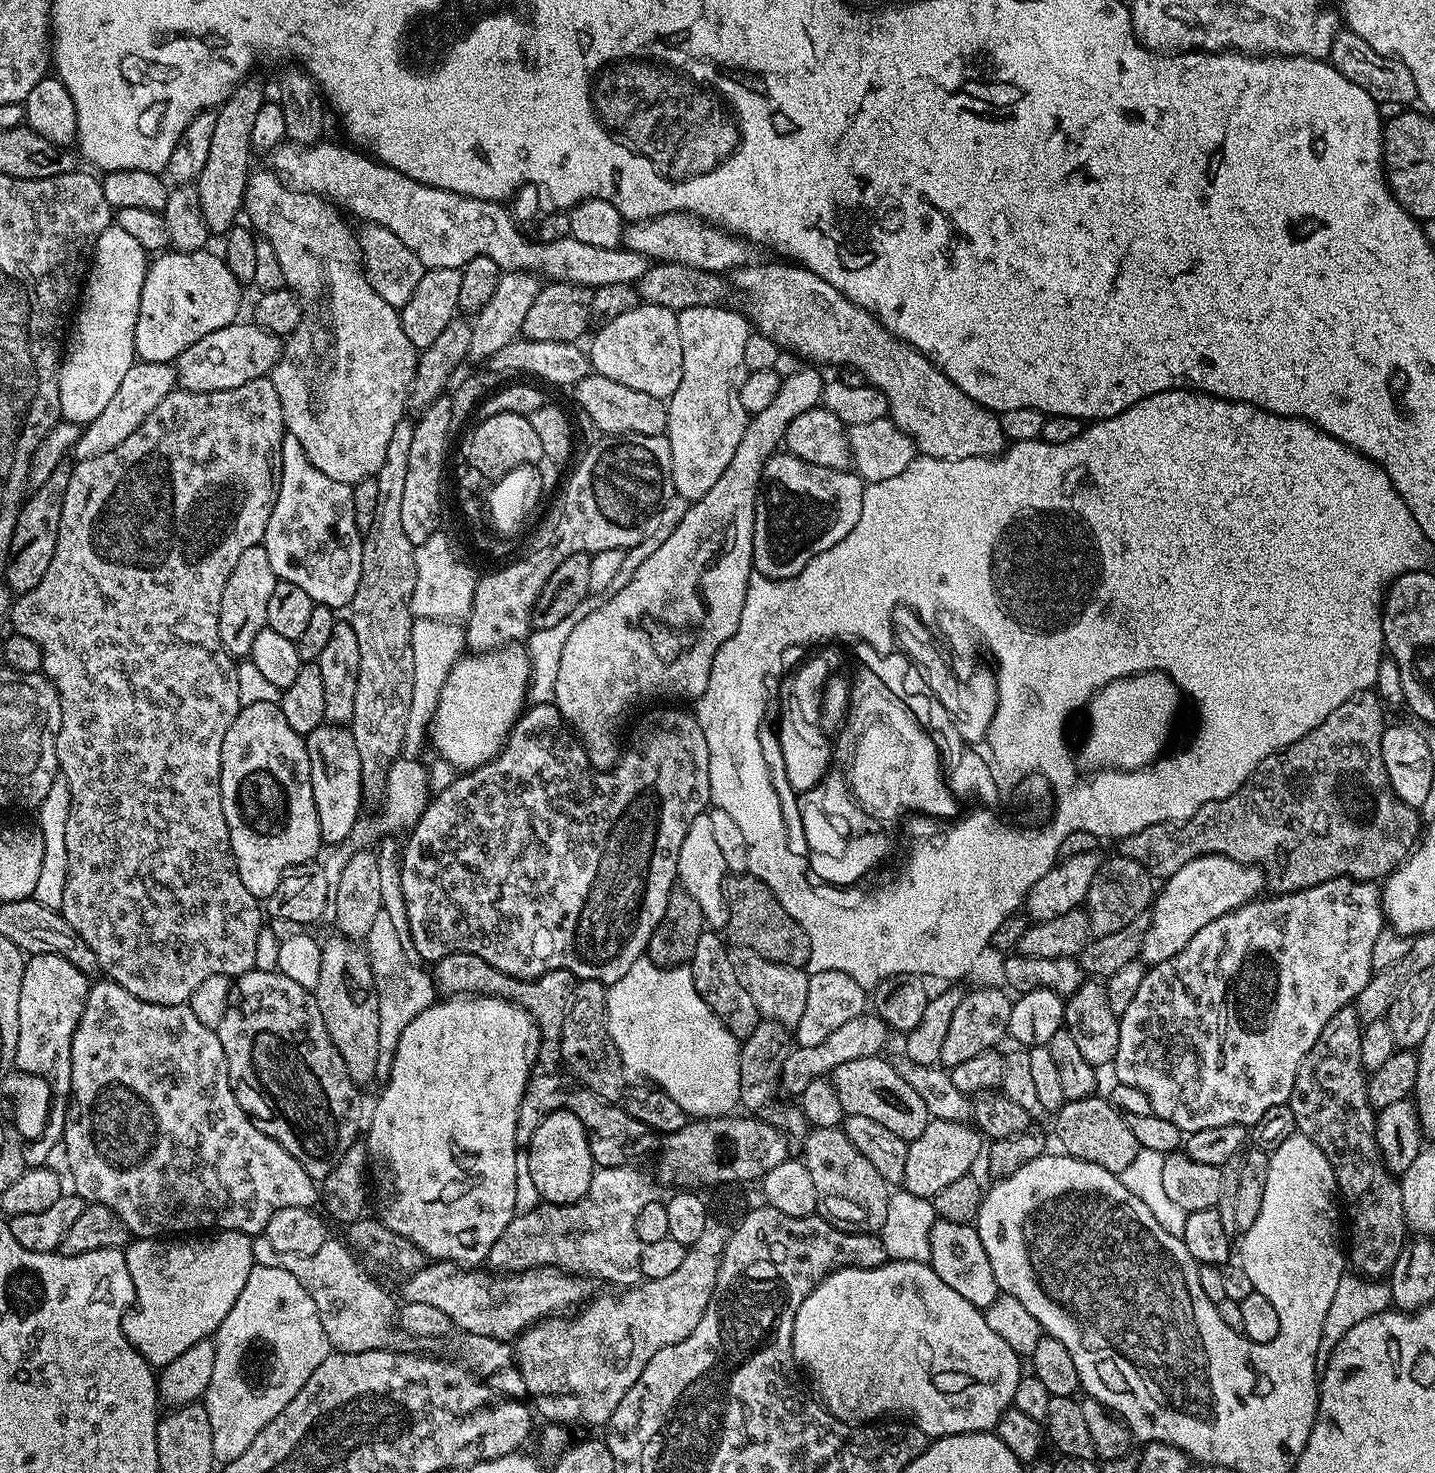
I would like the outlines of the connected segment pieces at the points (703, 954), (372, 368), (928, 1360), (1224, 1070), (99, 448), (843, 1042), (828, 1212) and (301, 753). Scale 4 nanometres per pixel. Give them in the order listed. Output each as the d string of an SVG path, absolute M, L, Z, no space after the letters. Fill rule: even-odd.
M706 930L698 938L698 946L694 946L690 967L694 978L694 990L698 990L702 1002L706 1002L710 1010L714 1010L714 1014L722 1022L722 1026L730 1030L730 1034L743 1041L754 1032L762 1017L758 1006L754 1006L754 998L746 994L742 982L738 982L734 975L734 966L730 966L728 950L729 945L719 931Z
M265 170L265 172L253 171L249 175L246 216L252 219L250 221L251 227L263 239L268 240L270 246L274 246L274 254L278 254L278 262L282 262L285 285L300 299L300 321L298 326L292 331L292 335L287 337L280 360L277 361L270 373L274 390L278 390L278 402L282 402L284 427L287 435L298 438L298 442L302 442L302 450L306 454L306 458L310 458L310 462L315 468L322 470L322 474L326 474L326 478L334 478L334 482L355 486L361 480L375 477L376 473L380 471L382 462L386 462L386 446L389 445L390 437L394 434L394 426L398 426L398 422L405 419L406 416L404 404L406 408L410 400L410 389L412 379L416 373L418 350L412 345L410 338L406 338L406 334L402 330L398 309L390 306L390 302L386 302L381 298L374 290L374 286L370 286L368 275L364 273L357 233L354 228L352 232L351 226L344 221L343 215L345 216L345 213L332 201L326 200L322 196L316 196L313 192L302 192L298 188L285 184L271 170Z
M889 1260L887 1264L873 1268L838 1268L834 1272L829 1272L812 1289L812 1292L802 1302L802 1306L798 1306L792 1335L792 1358L803 1371L804 1368L808 1371L815 1395L834 1418L847 1424L856 1424L857 1422L876 1422L881 1418L891 1417L888 1416L891 1412L897 1412L900 1415L897 1417L918 1425L929 1438L957 1436L967 1432L992 1432L998 1418L1007 1408L1012 1407L1014 1390L1018 1390L1018 1382L1022 1375L1022 1369L1020 1369L1022 1356L1010 1346L1006 1346L1004 1338L998 1338L998 1334L990 1330L990 1325L986 1323L981 1309L966 1302L966 1298L962 1298L958 1290L946 1286L946 1282L942 1282L942 1278L938 1278L938 1274L932 1269L931 1263L923 1264L905 1260Z
M1339 876L1333 880L1322 882L1318 886L1303 888L1297 892L1276 894L1273 900L1257 898L1250 904L1243 904L1227 912L1222 918L1202 926L1174 958L1161 964L1153 964L1147 969L1138 994L1131 999L1130 1006L1119 1015L1120 1033L1118 1034L1118 1050L1114 1061L1115 1079L1126 1086L1138 1086L1146 1098L1150 1098L1152 1115L1166 1118L1166 1122L1174 1122L1181 1133L1207 1130L1210 1126L1230 1126L1243 1124L1255 1126L1272 1106L1287 1104L1294 1090L1294 1078L1298 1074L1301 1062L1310 1054L1314 1042L1318 1042L1318 1034L1322 1034L1322 1026L1338 1014L1338 1010L1349 1007L1356 996L1366 986L1373 975L1372 955L1374 942L1378 942L1378 934L1386 927L1382 892L1373 881L1351 880L1348 876Z
M145 360L132 364L130 370L126 370L126 378L122 378L122 386L118 386L118 394L110 398L106 410L102 410L102 414L98 414L98 418L90 421L81 431L74 449L75 459L89 460L106 450L114 450L114 446L122 446L122 442L126 442L126 438L130 438L130 434L142 426L154 406L158 406L158 402L162 402L162 398L169 396L176 387L177 375L172 364Z
M875 1014L850 1018L850 1022L838 1026L838 1030L834 1030L834 1034L826 1038L826 1042L818 1042L818 1046L793 1047L785 1058L779 1083L783 1090L785 1088L792 1095L792 1098L799 1098L802 1090L806 1090L806 1086L810 1086L812 1080L827 1077L838 1066L842 1066L842 1062L854 1062L854 1058L863 1056L881 1055L885 1051L883 1048L888 1036L890 1037L888 1025Z
M813 1127L803 1140L802 1150L802 1159L806 1170L810 1170L814 1190L818 1190L816 1212L846 1232L879 1230L886 1218L890 1186L854 1142L846 1138L843 1127Z
M255 702L241 707L230 730L226 730L226 738L222 742L220 797L238 878L242 878L246 890L250 890L257 900L267 901L268 896L278 890L278 882L282 882L287 868L317 859L316 851L322 848L322 841L314 806L308 746L305 737L298 735L290 722L286 722L286 714L282 714L279 703Z

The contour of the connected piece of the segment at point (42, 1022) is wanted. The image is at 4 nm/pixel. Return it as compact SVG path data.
M32 954L27 957L22 974L22 990L18 994L18 1046L14 1053L15 1066L21 1073L44 1076L52 1087L52 1107L49 1110L45 1129L36 1140L27 1141L24 1148L24 1163L28 1168L39 1168L49 1163L48 1155L57 1151L64 1139L64 1119L68 1113L69 1093L72 1091L72 1039L74 1030L82 1018L84 1003L90 987L89 977L75 968L65 956L54 954Z

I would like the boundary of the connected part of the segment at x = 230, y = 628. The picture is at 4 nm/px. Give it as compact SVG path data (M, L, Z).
M263 543L245 550L238 558L230 578L226 578L226 590L222 590L222 606L218 614L218 630L222 646L233 658L251 657L254 638L258 630L265 628L268 623L266 606L270 602L270 594L274 594L276 582L276 575Z

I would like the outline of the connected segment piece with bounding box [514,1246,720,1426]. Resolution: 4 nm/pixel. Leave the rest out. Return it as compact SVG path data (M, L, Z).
M692 1246L688 1248L686 1258L682 1258L682 1266L678 1266L678 1270L673 1270L668 1277L644 1280L635 1286L625 1287L617 1291L620 1292L617 1296L612 1292L605 1296L593 1295L577 1311L581 1311L577 1316L569 1315L565 1318L557 1314L539 1320L521 1332L514 1340L514 1363L526 1382L527 1395L536 1399L535 1411L539 1415L541 1412L545 1421L561 1426L607 1425L618 1402L626 1398L626 1390L630 1390L630 1386L638 1382L642 1370L646 1370L646 1362L650 1362L658 1350L674 1346L694 1334L694 1326L698 1326L712 1297L719 1267L720 1257L715 1251L707 1252L704 1246Z

